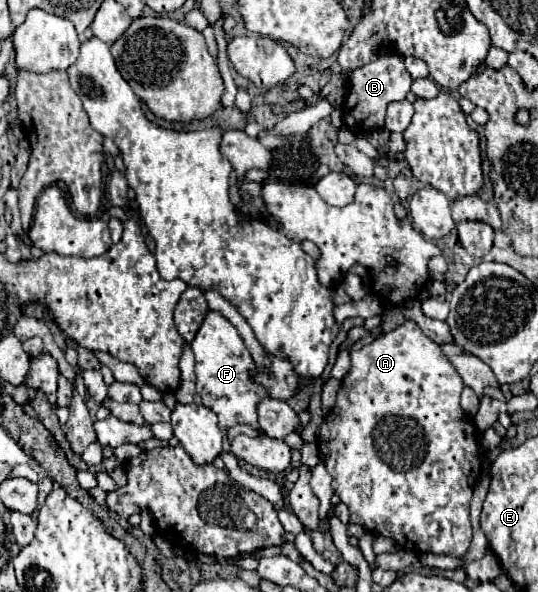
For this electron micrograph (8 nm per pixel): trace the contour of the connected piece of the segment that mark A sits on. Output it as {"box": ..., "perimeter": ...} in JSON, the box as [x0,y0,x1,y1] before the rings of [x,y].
{"box":[319,321,481,559],"perimeter":[[[405,321],[391,333],[375,339],[373,343],[357,349],[351,353],[351,367],[341,381],[341,389],[337,391],[337,403],[333,411],[325,417],[321,431],[319,431],[319,453],[323,463],[333,477],[333,491],[339,499],[349,507],[351,523],[365,527],[371,535],[391,537],[399,547],[419,551],[419,553],[435,553],[435,555],[453,555],[463,559],[471,547],[471,521],[469,521],[469,503],[473,497],[473,483],[481,473],[481,437],[475,421],[467,417],[459,405],[459,397],[463,391],[463,379],[455,371],[455,367],[447,361],[441,347],[431,341],[423,331],[417,327],[415,321]]]}

